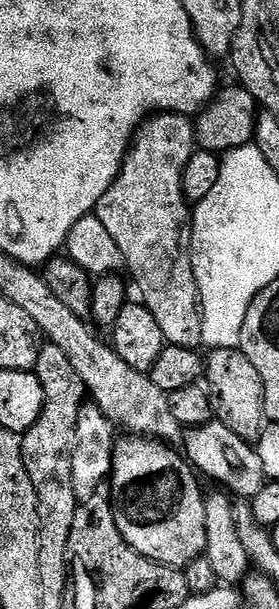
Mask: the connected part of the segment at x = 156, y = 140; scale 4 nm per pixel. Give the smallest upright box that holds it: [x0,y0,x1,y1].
[96,113,202,349]

